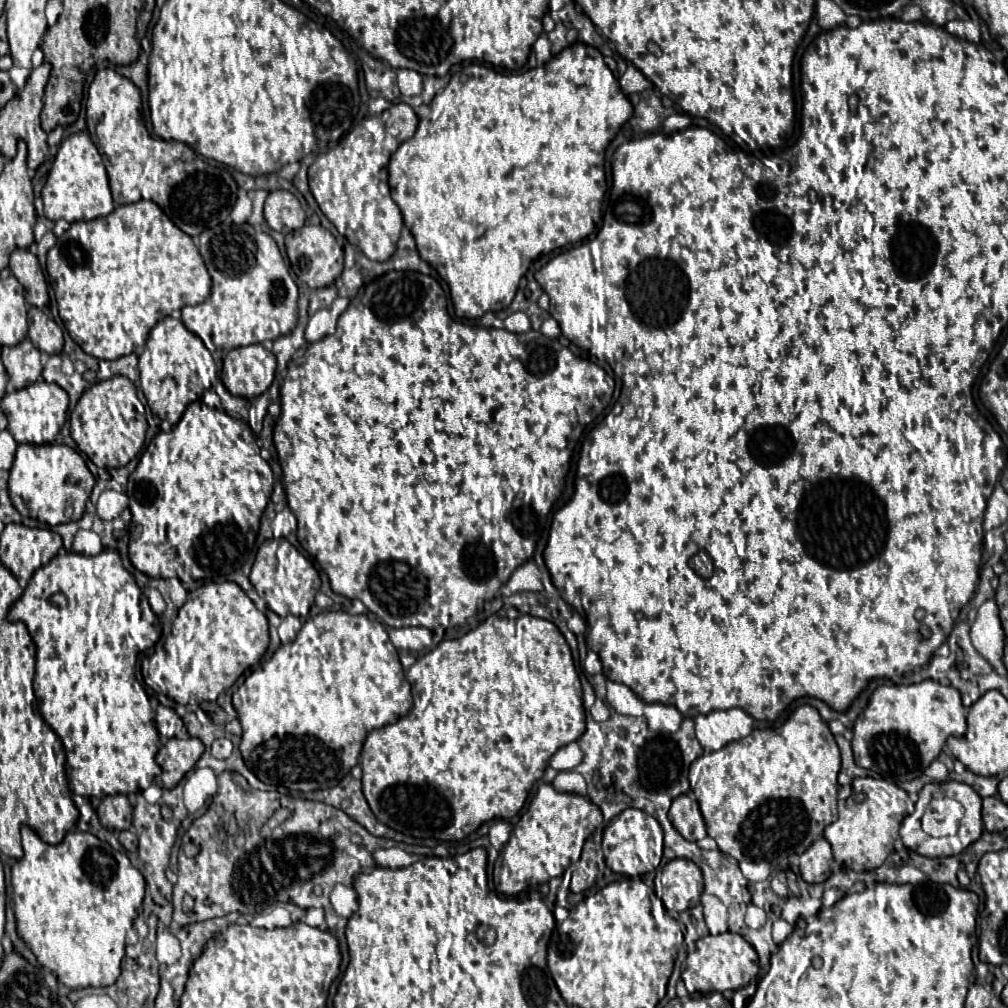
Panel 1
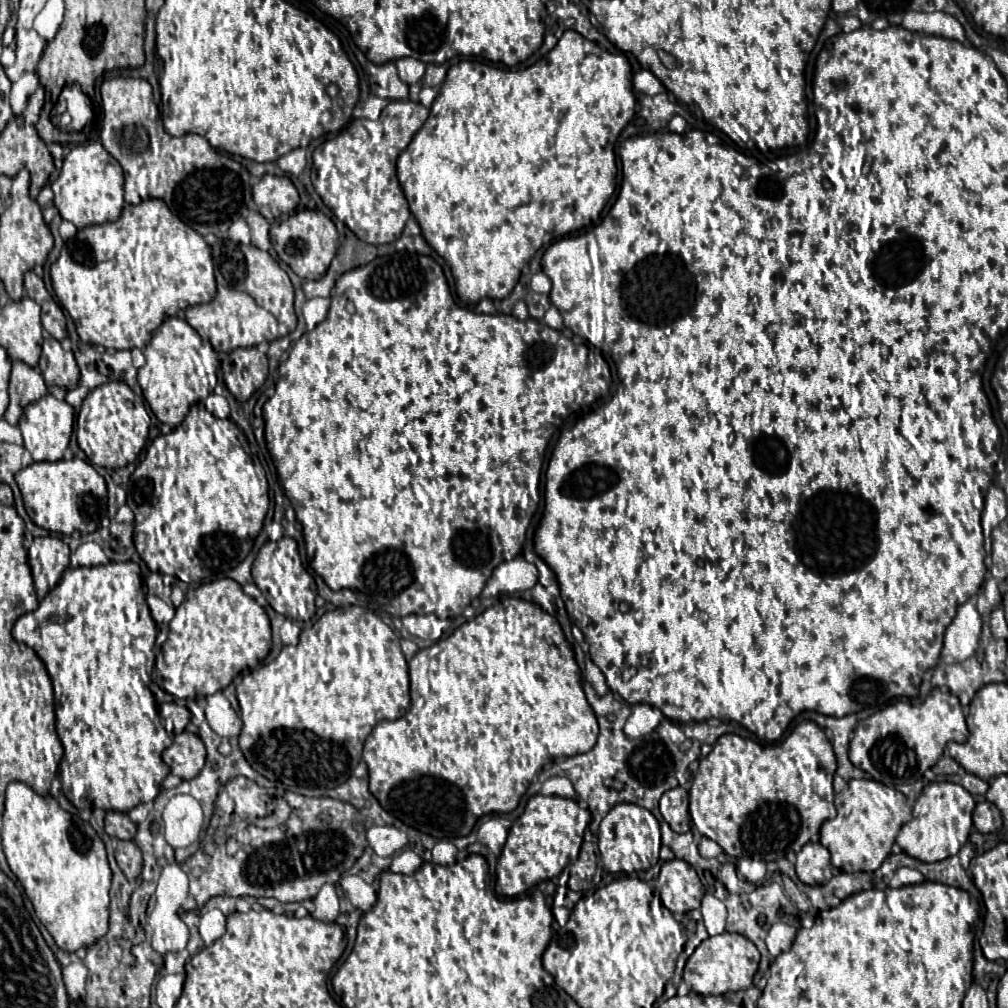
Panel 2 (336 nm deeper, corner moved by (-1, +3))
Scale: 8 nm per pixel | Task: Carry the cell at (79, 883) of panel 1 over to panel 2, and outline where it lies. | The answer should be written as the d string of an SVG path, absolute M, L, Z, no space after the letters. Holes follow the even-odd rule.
M11 782L7 786L1 838L11 872L25 888L37 918L61 950L77 952L79 948L93 946L97 940L101 940L101 936L105 936L109 930L109 888L113 874L107 862L105 846L89 822L65 812L53 796L39 796L27 784Z

